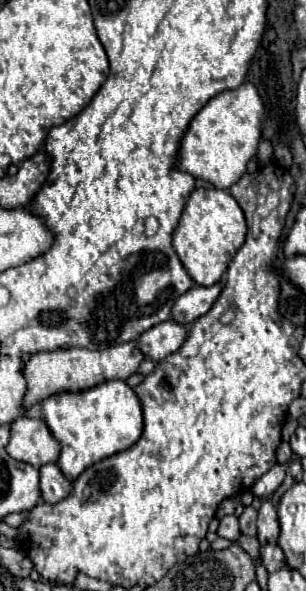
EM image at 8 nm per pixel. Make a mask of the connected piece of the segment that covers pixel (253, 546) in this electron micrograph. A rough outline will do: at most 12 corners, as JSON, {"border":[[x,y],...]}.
{"border":[[255,536],[237,538],[247,554],[253,556],[253,560],[259,558],[261,546]]}

